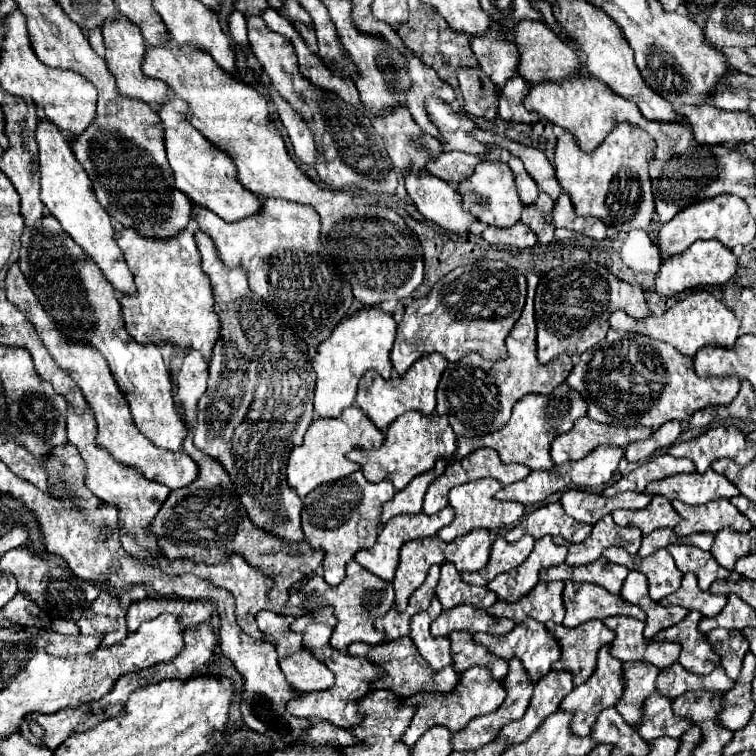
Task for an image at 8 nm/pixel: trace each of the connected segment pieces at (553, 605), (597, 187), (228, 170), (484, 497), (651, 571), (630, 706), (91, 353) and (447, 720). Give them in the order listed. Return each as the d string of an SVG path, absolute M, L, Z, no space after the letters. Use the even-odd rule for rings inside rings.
M539 582L529 594L521 596L517 602L497 600L487 608L491 616L511 618L515 622L523 622L525 618L535 618L539 622L563 622L565 606L563 606L563 586L565 582Z
M619 124L609 138L605 138L603 146L599 146L591 154L583 154L577 146L577 142L571 138L571 134L563 134L557 140L555 146L555 174L561 184L561 188L571 196L573 208L579 216L593 216L603 220L609 228L617 230L637 230L637 228L647 228L653 220L655 214L655 202L653 202L653 192L651 192L651 178L647 172L647 164L651 158L651 150L655 148L655 142L647 132L643 132L637 126L631 124ZM641 200L647 202L647 210L631 210L633 206L641 206Z
M171 94L167 106L157 110L165 128L167 160L175 174L175 186L185 192L195 204L215 212L225 222L235 222L259 214L261 200L253 192L245 190L243 184L239 184L237 166L231 156L221 148L215 148L215 144L211 144L203 134L199 134L199 130L195 130L195 126L189 122L187 108L187 102L183 102L177 94Z
M481 478L481 480L475 480L475 482L467 482L467 484L461 484L461 486L455 486L449 494L449 504L453 506L455 510L455 520L441 528L439 530L439 538L443 542L451 542L455 540L457 536L463 536L467 532L471 532L473 528L489 528L493 532L497 532L499 528L509 528L513 526L515 522L519 522L519 518L523 516L525 512L525 504L519 504L519 502L501 502L495 498L497 490L501 490L503 484L495 478Z
M611 546L603 552L603 556L615 564L627 566L629 570L643 572L649 580L649 596L655 602L669 596L671 592L675 592L681 586L683 572L675 566L671 554L665 548L657 550L655 554L651 554L647 558L641 558L641 556L631 558L631 554L627 554L627 550L623 550L619 546Z
M627 662L623 664L623 676L627 682L627 692L619 700L619 712L631 726L639 726L643 722L643 704L645 700L657 692L655 678L659 674L657 666L649 666L647 662Z
M19 264L11 266L11 270L7 272L5 294L7 294L7 300L11 300L27 316L27 320L31 320L31 324L35 326L35 332L39 334L39 338L43 340L43 344L47 346L47 350L55 358L55 362L61 368L69 370L71 376L75 378L75 382L79 384L81 392L83 392L83 396L85 396L85 400L87 400L87 404L93 410L93 416L97 420L97 428L99 428L97 444L101 448L105 448L123 466L135 468L139 474L143 474L143 478L165 484L171 490L179 490L179 488L191 484L199 476L199 466L195 464L195 460L189 454L159 450L149 438L145 438L139 432L139 428L133 422L127 398L123 396L121 388L115 384L115 378L113 378L105 358L95 348L71 346L71 342L63 342L63 338L59 338L59 330L55 330L55 322L51 322L51 316L43 310L43 306L35 298L23 272L19 270Z
M473 666L473 668L463 672L459 684L449 694L435 696L435 694L429 694L429 692L423 692L423 696L425 696L423 704L417 698L413 700L417 704L417 712L415 712L415 718L413 718L411 726L403 734L403 742L407 742L407 746L415 746L415 742L433 726L445 726L451 732L457 732L457 730L465 728L473 718L497 710L503 704L503 698L507 696L507 692L505 692L503 680L493 678L489 668Z

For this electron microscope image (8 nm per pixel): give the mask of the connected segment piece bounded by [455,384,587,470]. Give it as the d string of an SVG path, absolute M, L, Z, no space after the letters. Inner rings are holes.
M561 384L559 388L555 388L549 396L527 394L515 404L511 422L507 422L507 426L503 426L503 430L497 430L495 434L487 434L487 436L475 436L475 438L461 436L455 456L461 460L467 454L471 454L473 450L489 446L499 452L499 458L505 464L519 462L519 464L529 466L531 470L551 470L553 460L551 460L549 450L551 450L553 438L559 434L567 434L573 428L575 420L585 414L587 414L587 402L581 398L581 394L577 390L569 388L567 384Z

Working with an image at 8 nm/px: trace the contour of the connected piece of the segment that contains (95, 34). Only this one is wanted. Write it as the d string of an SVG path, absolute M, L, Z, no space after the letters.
M91 30L91 34L87 34L87 36L89 36L89 42L91 42L93 50L95 50L101 58L105 58L105 44L103 44L101 30Z

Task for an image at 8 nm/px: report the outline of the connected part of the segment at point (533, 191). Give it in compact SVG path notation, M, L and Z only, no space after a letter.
M511 156L507 164L509 164L509 168L513 170L513 176L515 176L515 182L517 182L517 190L519 190L521 202L523 202L525 206L527 206L527 204L533 204L533 202L537 200L539 190L537 190L537 184L533 182L533 178L525 172L523 162L521 162L519 158Z

